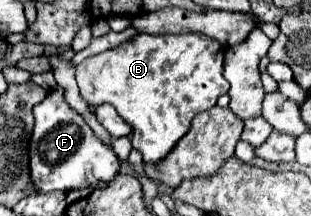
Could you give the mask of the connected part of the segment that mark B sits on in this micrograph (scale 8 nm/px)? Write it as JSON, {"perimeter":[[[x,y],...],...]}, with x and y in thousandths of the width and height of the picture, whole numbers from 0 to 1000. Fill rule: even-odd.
{"perimeter":[[[444,153],[431,181],[386,199],[367,227],[334,245],[277,264],[257,301],[244,301],[244,375],[257,403],[257,440],[296,495],[328,477],[354,477],[373,495],[379,532],[399,542],[405,569],[424,579],[424,681],[457,708],[463,755],[508,764],[572,662],[579,634],[611,597],[617,551],[695,486],[701,449],[733,421],[733,375],[714,347],[720,292],[720,218],[643,153],[598,162],[469,162]]]}

